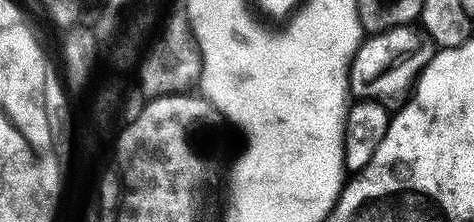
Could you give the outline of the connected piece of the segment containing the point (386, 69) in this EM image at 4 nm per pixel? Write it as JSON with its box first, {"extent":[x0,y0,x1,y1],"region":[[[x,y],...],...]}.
{"extent":[350,26,435,102],"region":[[[418,26],[387,28],[384,32],[367,35],[350,63],[350,91],[355,97],[379,102],[405,97],[420,73],[425,71],[435,51],[434,41]]]}

